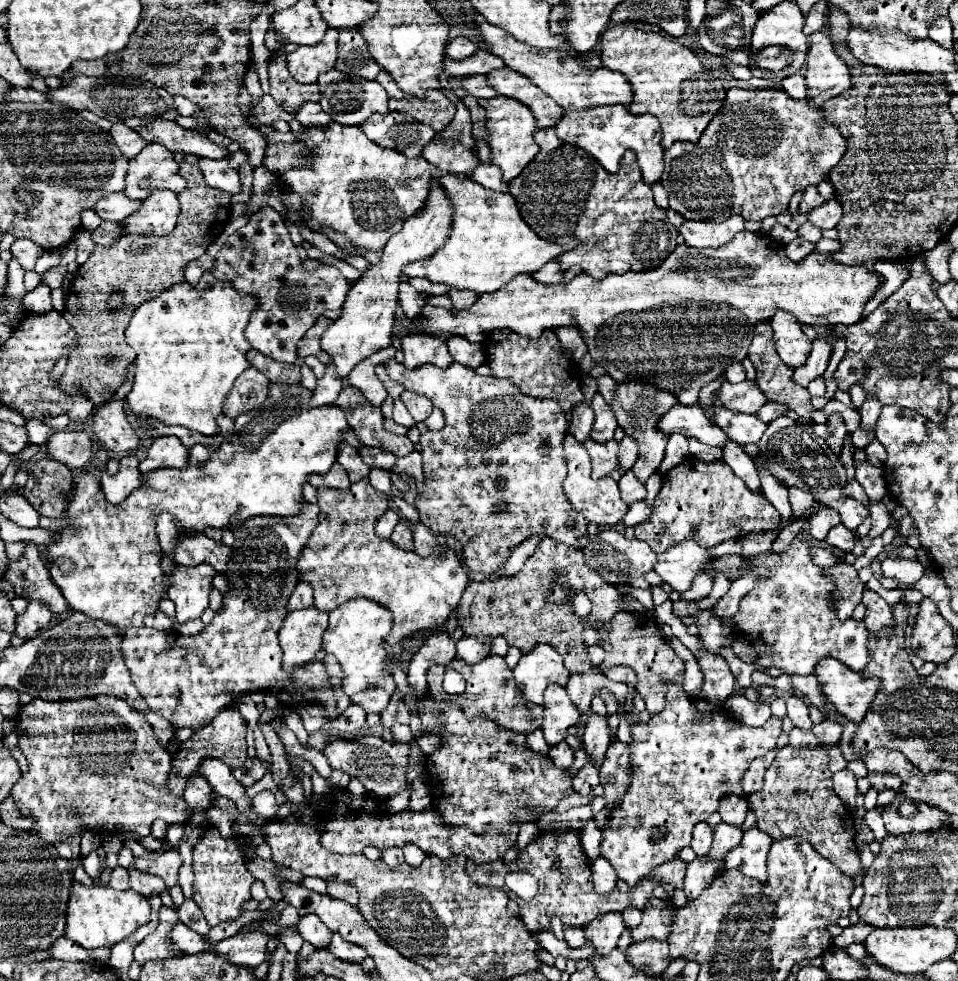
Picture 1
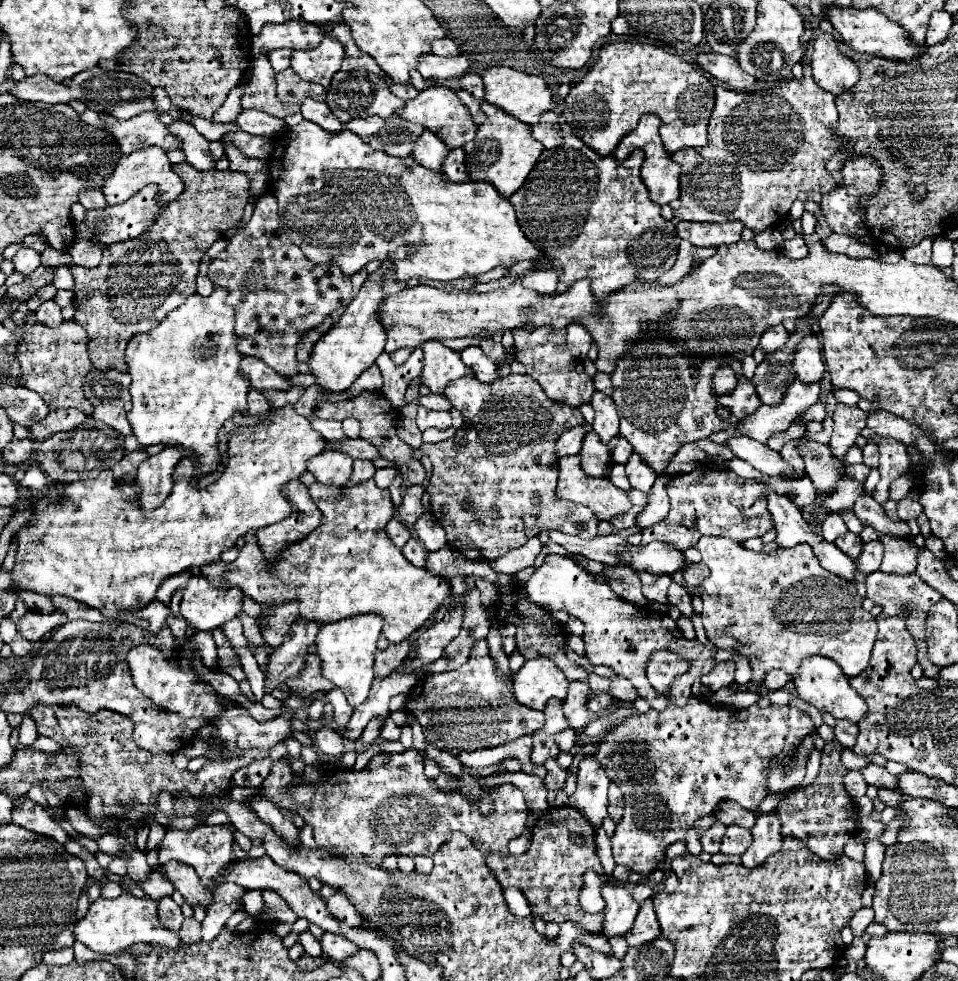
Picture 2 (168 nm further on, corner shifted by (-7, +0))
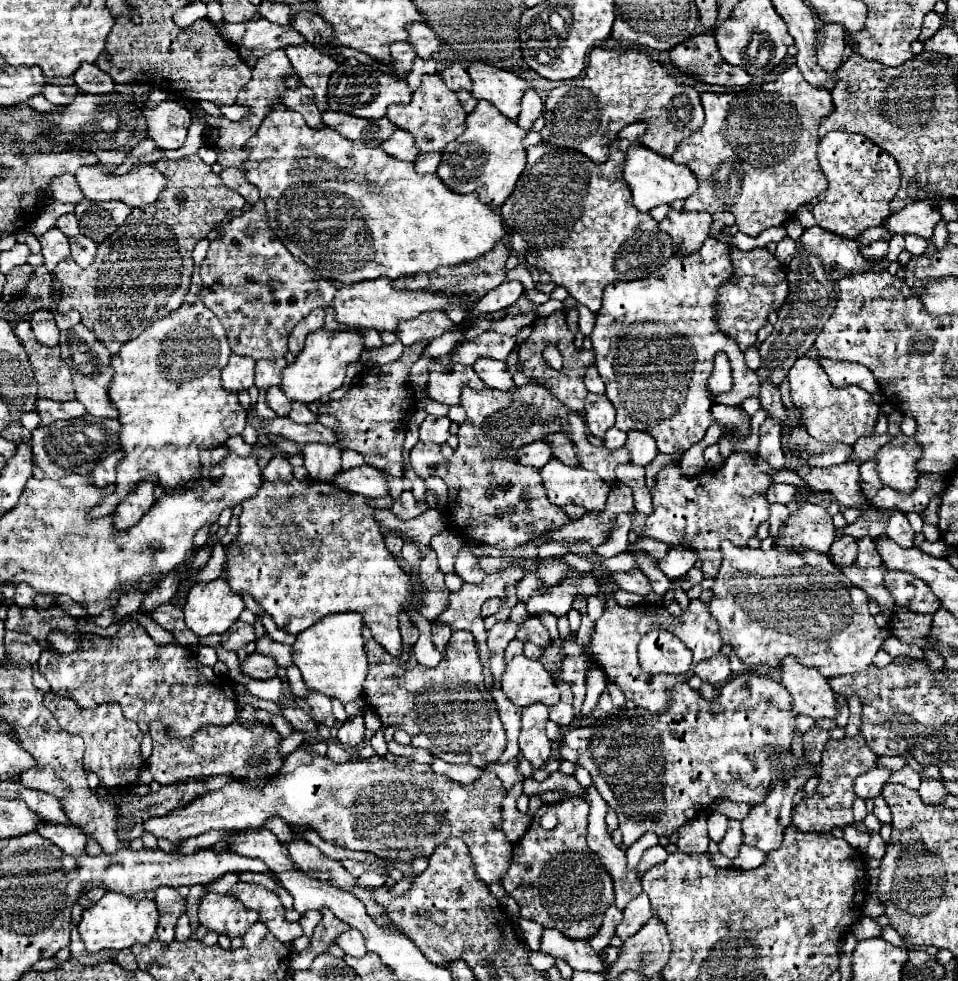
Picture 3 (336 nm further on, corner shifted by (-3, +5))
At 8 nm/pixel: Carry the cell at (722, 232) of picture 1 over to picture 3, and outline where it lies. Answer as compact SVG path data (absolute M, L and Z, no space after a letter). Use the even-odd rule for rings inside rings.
M670 210L668 216L660 222L660 230L672 236L674 254L686 256L702 246L710 236L712 216L706 212L678 212Z

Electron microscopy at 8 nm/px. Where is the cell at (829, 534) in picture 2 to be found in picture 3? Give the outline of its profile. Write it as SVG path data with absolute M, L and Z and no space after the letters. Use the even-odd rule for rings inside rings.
M804 504L790 518L788 526L782 528L776 544L794 550L818 550L828 552L836 536L836 526L826 508L816 504Z

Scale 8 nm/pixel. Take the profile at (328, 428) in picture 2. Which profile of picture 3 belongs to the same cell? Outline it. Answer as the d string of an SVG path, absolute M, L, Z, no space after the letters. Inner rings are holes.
M294 402L288 418L292 418L294 422L304 422L304 424L308 424L308 422L316 422L316 420L318 420L318 414L310 412L308 406L304 406L304 404L300 404L300 402Z

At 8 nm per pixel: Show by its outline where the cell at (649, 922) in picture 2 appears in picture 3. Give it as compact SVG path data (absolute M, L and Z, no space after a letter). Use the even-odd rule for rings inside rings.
M642 892L638 898L634 898L626 908L624 908L624 918L616 928L616 936L624 942L630 936L634 936L648 920L652 918L650 902L648 896Z

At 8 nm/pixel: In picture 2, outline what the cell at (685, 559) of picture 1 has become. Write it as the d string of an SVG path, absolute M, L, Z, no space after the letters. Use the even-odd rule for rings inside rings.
M704 537L698 543L698 551L710 569L710 577L700 585L703 597L701 618L706 635L718 649L734 649L748 657L754 671L754 683L760 683L772 669L782 669L788 675L794 675L800 661L808 655L822 655L836 661L846 677L856 677L868 667L878 633L876 619L862 609L862 597L858 595L856 585L824 571L812 547L800 543L794 549L754 553L732 539Z

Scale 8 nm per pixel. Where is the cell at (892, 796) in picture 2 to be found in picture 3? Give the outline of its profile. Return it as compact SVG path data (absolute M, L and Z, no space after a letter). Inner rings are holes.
M876 796L876 798L874 798L874 814L876 814L876 818L878 818L882 824L884 824L884 822L890 822L892 812L888 810L888 804L884 802L882 796Z

